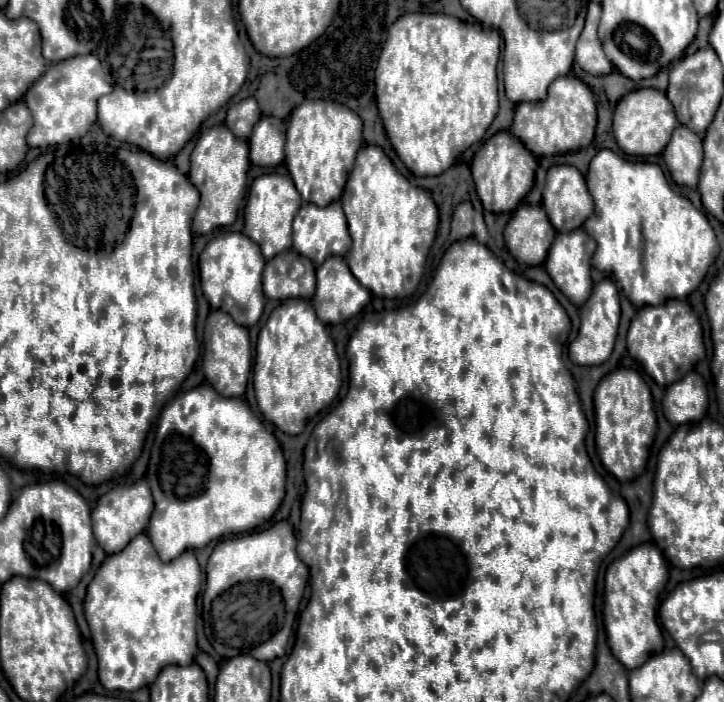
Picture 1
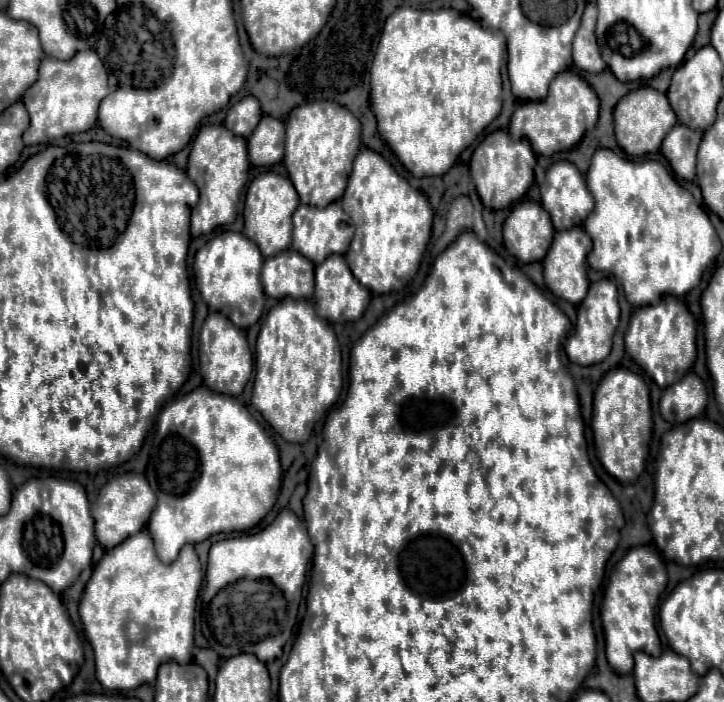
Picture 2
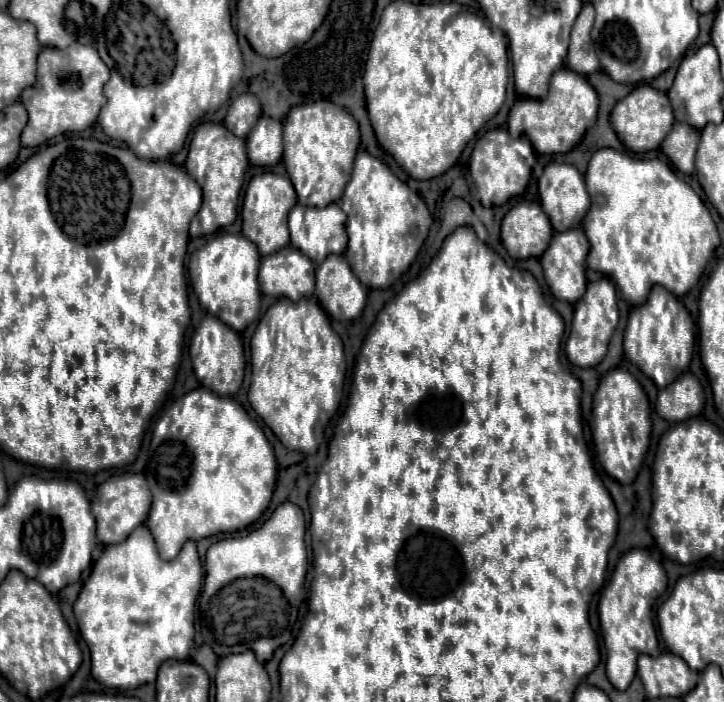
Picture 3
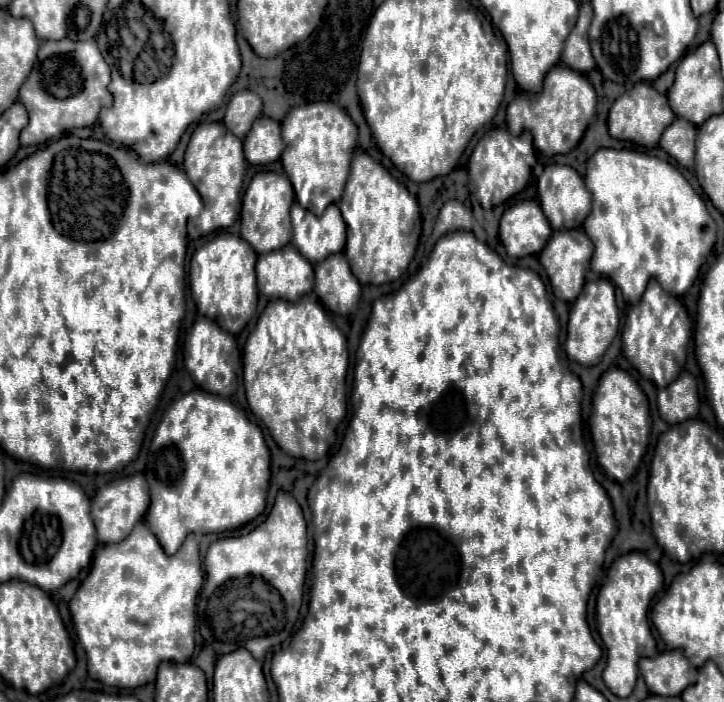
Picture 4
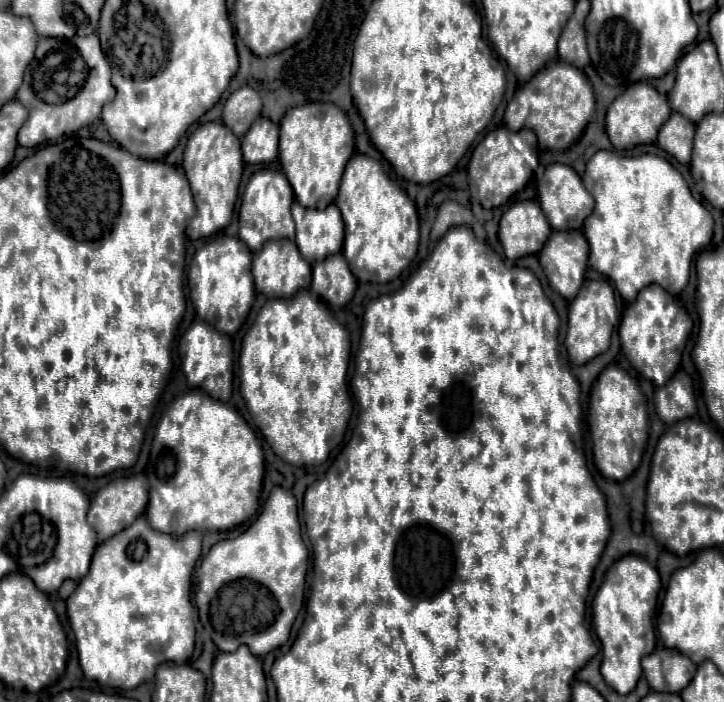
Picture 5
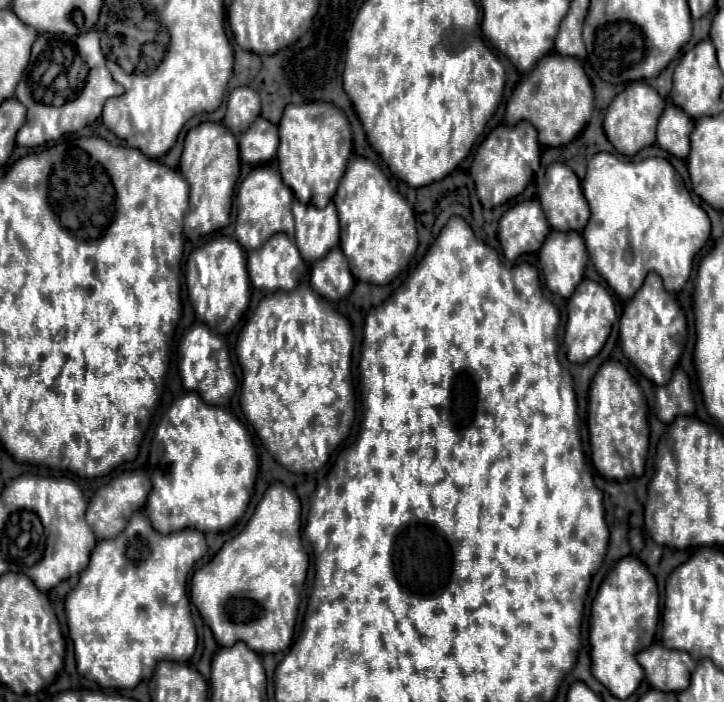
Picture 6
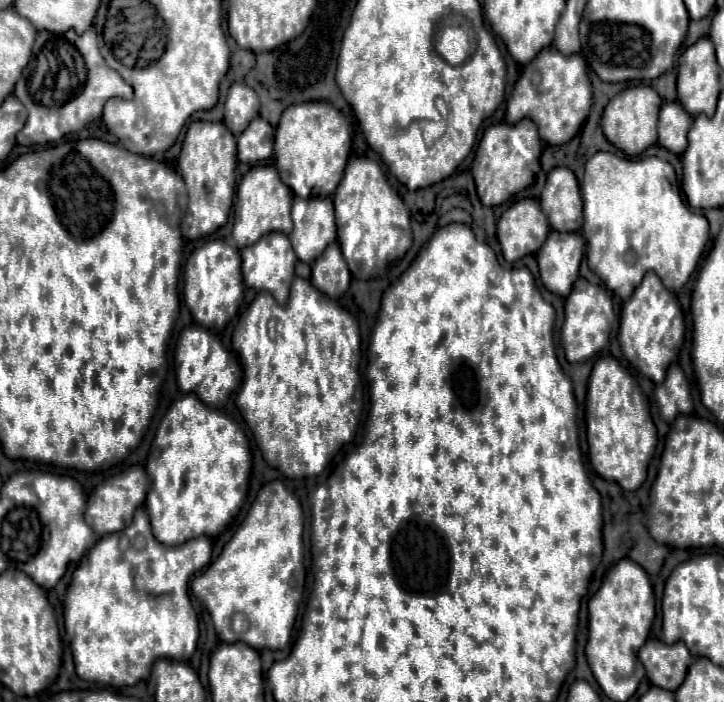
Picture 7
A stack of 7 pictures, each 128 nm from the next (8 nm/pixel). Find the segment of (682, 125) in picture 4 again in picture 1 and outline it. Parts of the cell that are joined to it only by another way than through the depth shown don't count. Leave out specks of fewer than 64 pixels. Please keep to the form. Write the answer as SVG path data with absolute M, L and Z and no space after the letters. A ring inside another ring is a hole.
M678 126L672 132L668 148L662 152L670 176L676 184L692 186L698 184L698 170L702 164L702 138L686 126Z

